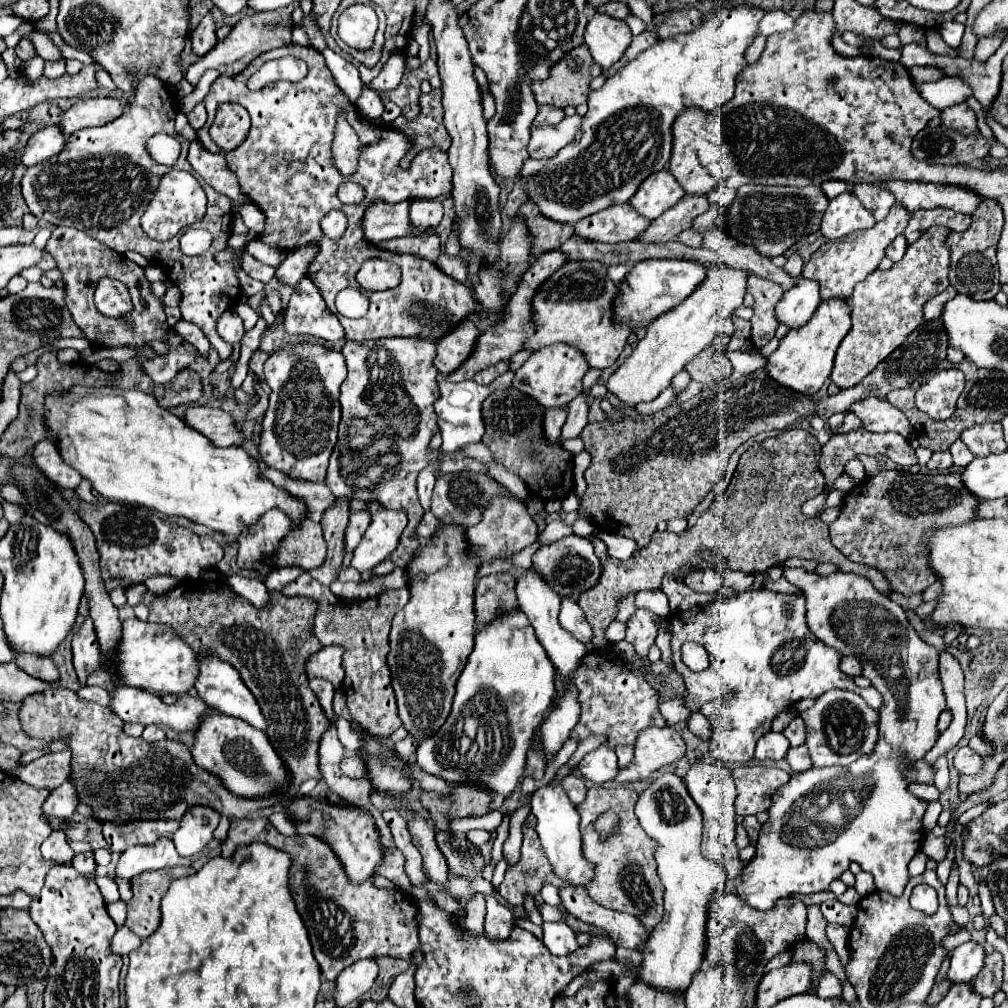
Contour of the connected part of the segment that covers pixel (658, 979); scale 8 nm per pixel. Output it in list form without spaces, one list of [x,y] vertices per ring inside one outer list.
[[[674,774],[656,776],[656,780],[640,794],[636,816],[646,834],[658,842],[658,876],[666,888],[664,918],[646,940],[638,980],[662,992],[684,994],[704,962],[706,906],[710,896],[720,890],[724,872],[714,862],[704,860],[700,852],[702,812],[686,792],[682,778]]]

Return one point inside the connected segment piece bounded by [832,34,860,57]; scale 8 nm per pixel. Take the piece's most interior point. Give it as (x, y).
(839, 45)

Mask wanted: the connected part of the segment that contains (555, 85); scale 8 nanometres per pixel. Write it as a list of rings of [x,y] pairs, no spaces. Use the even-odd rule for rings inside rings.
[[[582,44],[582,48],[574,48],[554,66],[550,80],[534,84],[534,96],[538,104],[554,104],[556,108],[578,106],[586,102],[590,80],[600,74],[602,66],[592,60],[586,44]]]

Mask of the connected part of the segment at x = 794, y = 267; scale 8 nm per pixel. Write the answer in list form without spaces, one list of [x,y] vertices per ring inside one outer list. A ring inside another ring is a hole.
[[[794,252],[788,260],[786,260],[786,264],[784,264],[784,270],[792,276],[792,278],[796,278],[800,272],[802,272],[802,258]]]

